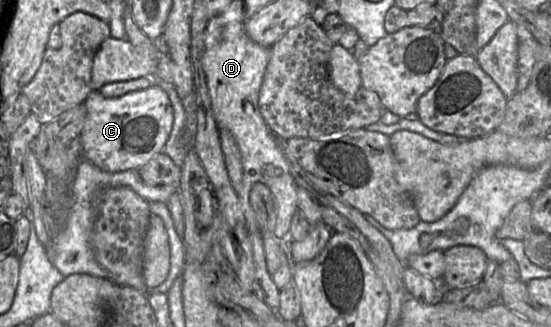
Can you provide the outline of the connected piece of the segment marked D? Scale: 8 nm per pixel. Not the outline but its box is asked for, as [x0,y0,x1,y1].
[202,16,297,310]

